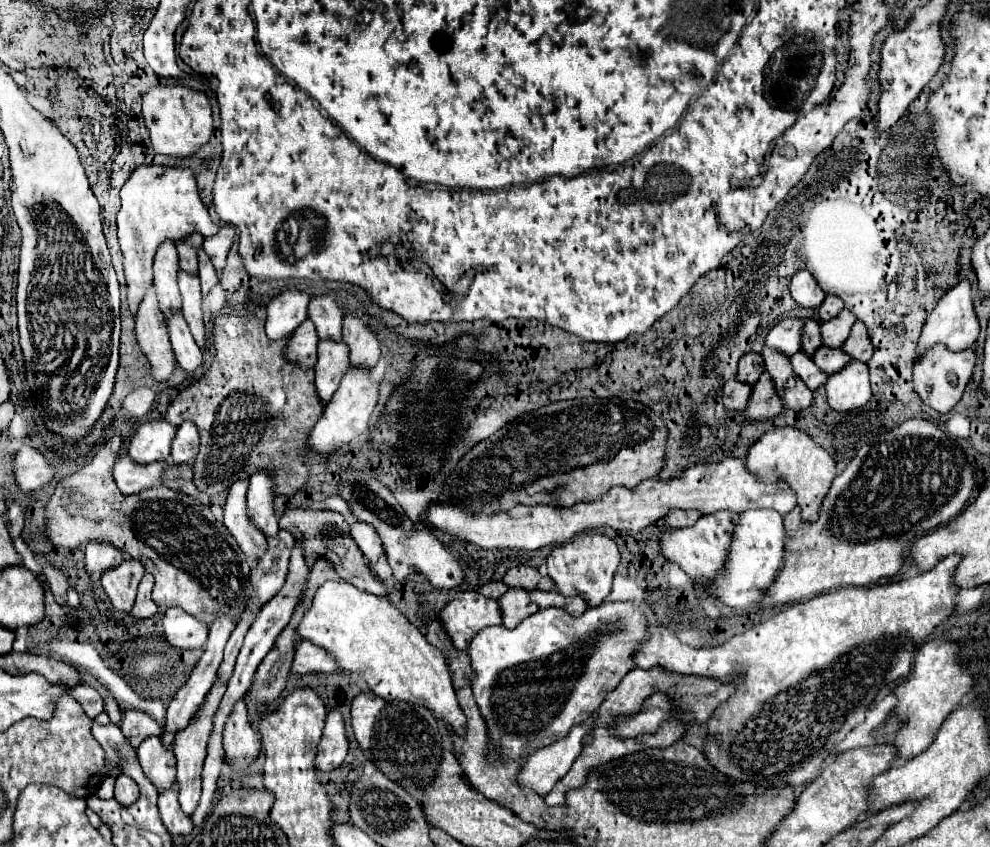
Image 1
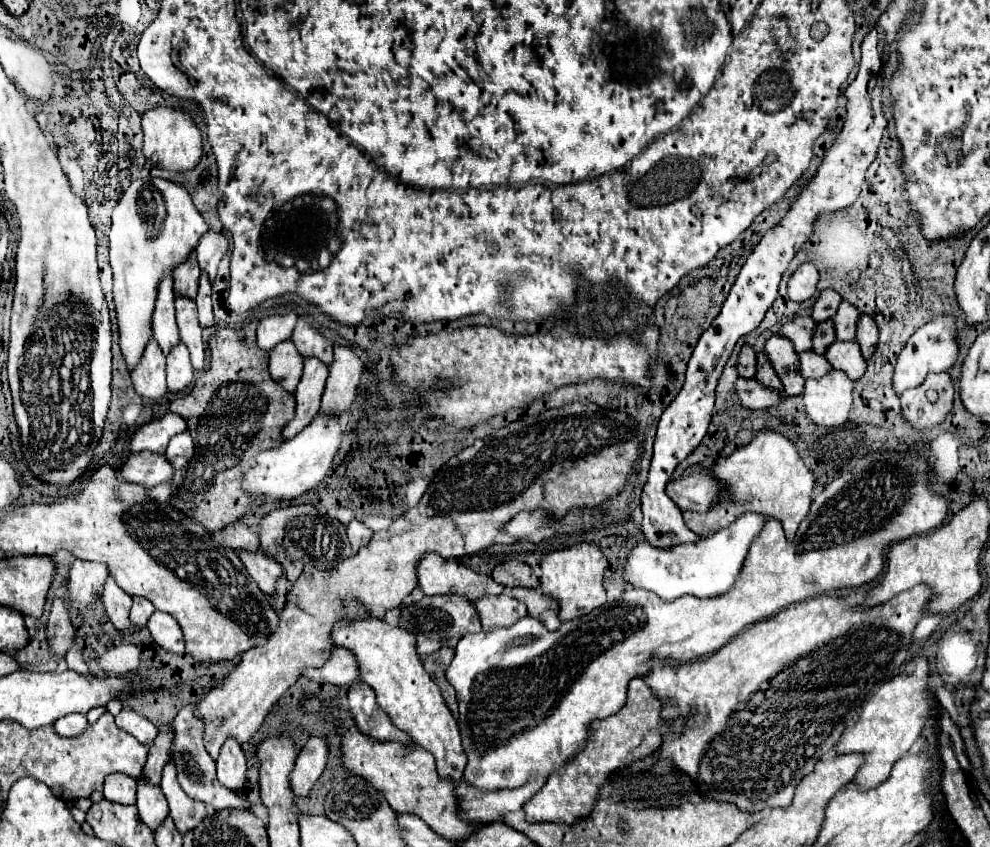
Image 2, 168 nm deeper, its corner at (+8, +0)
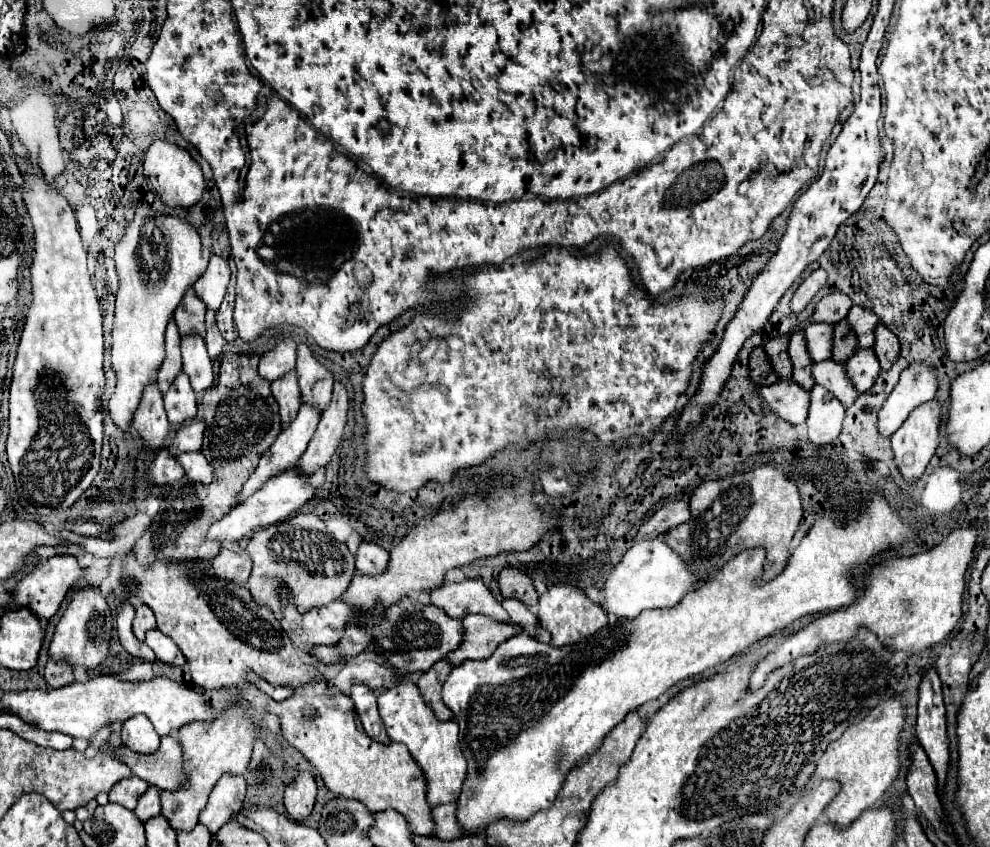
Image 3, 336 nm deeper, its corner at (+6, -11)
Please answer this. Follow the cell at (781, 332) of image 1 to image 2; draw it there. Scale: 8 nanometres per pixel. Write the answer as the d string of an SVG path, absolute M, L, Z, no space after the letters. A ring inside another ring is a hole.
M795 317L793 321L785 323L779 329L779 335L789 337L795 345L795 351L809 351L813 349L813 329L817 327L817 323L813 321L813 317Z

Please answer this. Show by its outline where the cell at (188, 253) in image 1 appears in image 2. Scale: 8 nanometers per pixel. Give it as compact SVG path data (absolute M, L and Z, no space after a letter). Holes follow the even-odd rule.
M191 253L191 257L173 271L173 291L175 291L175 295L195 299L197 287L199 287L199 275L201 275L201 269L197 265L195 253Z

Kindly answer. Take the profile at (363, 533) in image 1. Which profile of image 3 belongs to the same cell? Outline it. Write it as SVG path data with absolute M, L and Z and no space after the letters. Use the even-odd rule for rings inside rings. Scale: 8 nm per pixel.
M363 540L355 556L355 566L363 574L379 574L387 566L387 550L375 542Z

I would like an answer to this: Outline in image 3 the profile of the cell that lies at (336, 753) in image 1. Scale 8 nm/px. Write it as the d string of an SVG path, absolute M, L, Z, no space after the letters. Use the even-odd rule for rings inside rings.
M299 772L297 778L285 788L285 808L297 822L305 820L315 804L317 782L311 772Z

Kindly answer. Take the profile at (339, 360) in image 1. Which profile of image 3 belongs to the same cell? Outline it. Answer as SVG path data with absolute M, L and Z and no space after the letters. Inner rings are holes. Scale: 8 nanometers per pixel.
M307 402L301 404L297 418L287 428L283 428L275 444L261 456L255 472L243 484L237 502L243 502L247 496L251 496L251 492L259 488L259 484L263 484L263 480L275 476L275 472L281 472L283 468L291 468L291 464L295 464L301 458L319 424L319 418L321 418L319 408Z

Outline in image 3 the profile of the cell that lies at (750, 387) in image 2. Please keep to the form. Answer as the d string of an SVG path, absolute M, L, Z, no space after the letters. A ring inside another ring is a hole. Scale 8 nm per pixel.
M793 380L775 382L759 388L759 396L767 402L771 412L789 424L803 424L809 410L809 392L799 388Z

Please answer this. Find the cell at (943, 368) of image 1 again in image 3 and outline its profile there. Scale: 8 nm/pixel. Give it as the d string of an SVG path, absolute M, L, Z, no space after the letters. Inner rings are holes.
M929 400L921 406L917 406L907 416L907 420L901 424L901 428L891 436L895 462L907 480L919 480L919 476L923 474L931 456L935 454L937 444L939 444L939 422L941 422L941 404L937 400Z

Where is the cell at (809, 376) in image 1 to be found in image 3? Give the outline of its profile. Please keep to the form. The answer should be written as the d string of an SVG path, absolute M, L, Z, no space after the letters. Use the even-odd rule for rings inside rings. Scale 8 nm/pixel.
M833 360L815 362L813 368L811 368L811 374L813 374L815 384L821 384L823 388L827 388L845 406L853 404L857 392L855 392L855 388L851 388L851 382L847 380L847 376L843 376L843 366L841 364L835 364Z

